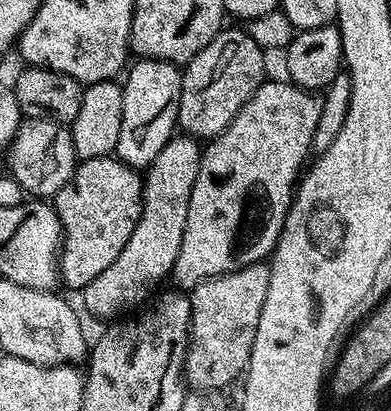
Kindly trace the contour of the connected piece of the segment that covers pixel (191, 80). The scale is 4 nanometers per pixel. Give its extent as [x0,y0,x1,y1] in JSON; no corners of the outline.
[176,27,266,142]

